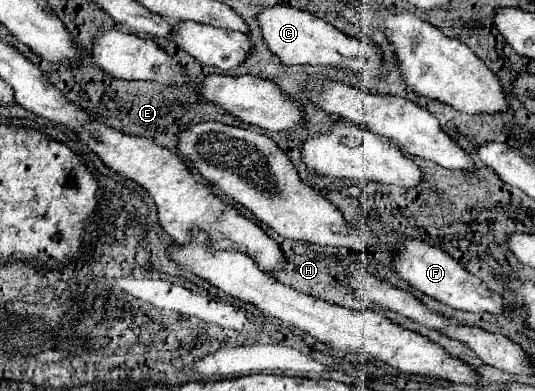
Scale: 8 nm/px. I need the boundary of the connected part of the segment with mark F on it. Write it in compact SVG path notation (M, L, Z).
M405 239L401 241L401 255L393 263L397 275L405 279L411 287L423 291L425 295L461 311L471 313L491 313L491 315L509 315L505 311L503 303L499 301L499 295L493 293L479 277L471 275L467 269L463 269L455 259L451 259L445 251L427 245L425 241L417 239Z

